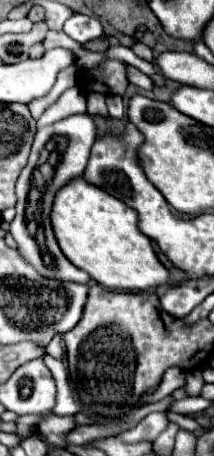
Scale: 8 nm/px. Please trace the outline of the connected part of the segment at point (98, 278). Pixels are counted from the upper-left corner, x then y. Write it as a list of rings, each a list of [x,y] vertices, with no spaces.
[[[82,177],[56,193],[50,217],[64,255],[98,285],[112,291],[152,291],[168,283],[168,269],[152,249],[150,237],[138,229],[138,213]]]

